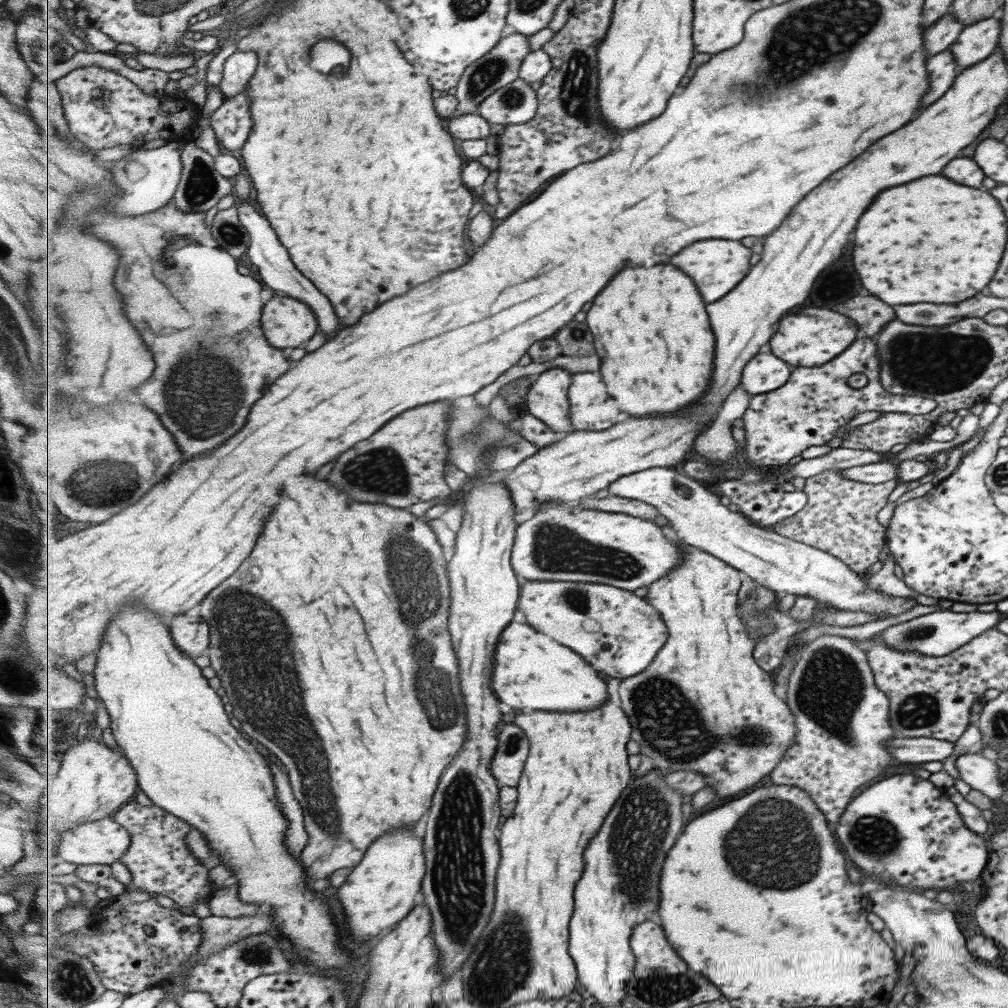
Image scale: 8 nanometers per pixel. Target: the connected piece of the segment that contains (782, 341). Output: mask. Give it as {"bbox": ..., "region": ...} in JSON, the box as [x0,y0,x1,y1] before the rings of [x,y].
{"bbox":[771,308,857,366],"region":[[[809,308],[805,316],[793,314],[787,316],[785,322],[781,322],[781,330],[777,332],[777,338],[773,338],[771,346],[775,354],[781,354],[789,364],[795,366],[821,366],[841,354],[857,334],[857,324],[851,318],[845,318],[833,310],[825,308]]]}

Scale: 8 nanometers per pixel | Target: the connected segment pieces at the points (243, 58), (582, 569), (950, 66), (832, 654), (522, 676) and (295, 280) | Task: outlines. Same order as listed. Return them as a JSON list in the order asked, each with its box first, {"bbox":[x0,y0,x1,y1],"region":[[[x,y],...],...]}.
[{"bbox":[218,50,259,98],"region":[[[240,50],[226,60],[223,78],[218,87],[224,98],[235,97],[241,91],[246,90],[247,84],[257,72],[257,64],[259,64],[257,58],[259,58],[257,52]]]},{"bbox":[512,502,685,591],"region":[[[547,502],[547,506],[541,506],[533,518],[518,526],[512,565],[522,581],[595,582],[630,591],[639,590],[651,586],[659,578],[665,578],[683,562],[685,553],[671,533],[666,528],[657,526],[653,520],[635,515],[585,510],[581,506],[565,502]]]},{"bbox":[919,48,958,110],"region":[[[949,48],[927,58],[925,70],[929,76],[929,88],[921,98],[919,110],[923,110],[927,104],[935,102],[949,88],[958,73]]]},{"bbox":[770,635,894,822],"region":[[[821,635],[802,643],[797,661],[785,691],[786,701],[797,720],[794,746],[785,752],[770,779],[773,785],[791,785],[806,790],[811,800],[824,813],[829,822],[838,822],[851,802],[851,794],[857,794],[861,786],[875,782],[893,764],[894,759],[886,744],[893,738],[889,725],[889,699],[873,683],[873,673],[865,659],[865,650],[857,646],[857,640],[837,635]]]},{"bbox":[493,621,609,712],"region":[[[512,621],[497,644],[497,674],[493,686],[497,686],[501,702],[519,710],[589,712],[609,700],[605,675],[599,672],[571,647],[537,632],[529,624]]]},{"bbox":[236,200,341,334],"region":[[[243,200],[236,204],[241,222],[247,227],[247,230],[251,235],[251,245],[247,249],[247,257],[249,257],[251,263],[257,266],[259,277],[262,282],[265,282],[270,290],[275,290],[283,296],[291,296],[291,298],[297,298],[305,304],[311,306],[311,310],[317,314],[317,320],[319,320],[319,326],[321,326],[321,332],[323,334],[333,334],[339,330],[341,322],[339,322],[339,316],[335,314],[335,308],[333,304],[329,302],[329,298],[325,294],[321,294],[313,282],[309,282],[309,278],[305,278],[291,262],[289,258],[289,252],[287,248],[279,242],[275,230],[271,228],[269,219],[263,215],[249,200]]]}]

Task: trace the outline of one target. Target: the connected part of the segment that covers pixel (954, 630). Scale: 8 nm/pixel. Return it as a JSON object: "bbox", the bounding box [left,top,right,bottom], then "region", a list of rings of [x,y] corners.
{"bbox":[878,608,1007,656],"region":[[[938,608],[936,611],[917,616],[913,619],[886,627],[878,632],[881,644],[897,652],[917,652],[923,656],[945,656],[967,644],[973,637],[987,629],[993,629],[1001,618],[1007,614],[992,610],[990,612],[953,612],[950,609]]]}

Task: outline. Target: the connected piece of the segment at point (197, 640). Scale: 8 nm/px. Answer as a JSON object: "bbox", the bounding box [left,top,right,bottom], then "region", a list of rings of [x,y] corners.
{"bbox":[170,611,210,657],"region":[[[198,611],[177,615],[170,626],[177,647],[181,647],[189,657],[210,648],[209,626]]]}

